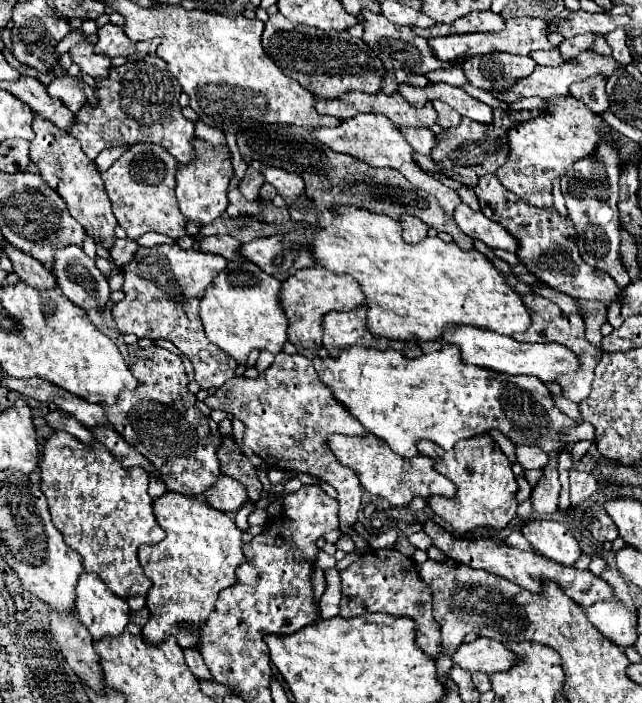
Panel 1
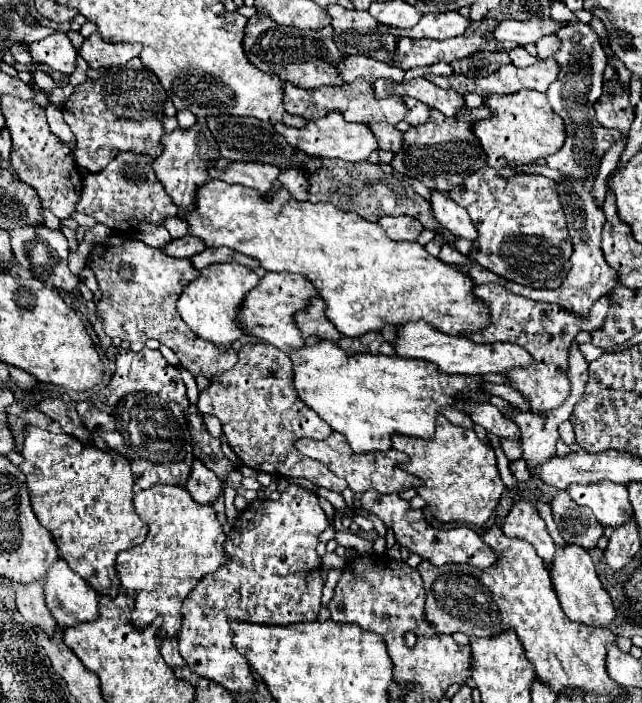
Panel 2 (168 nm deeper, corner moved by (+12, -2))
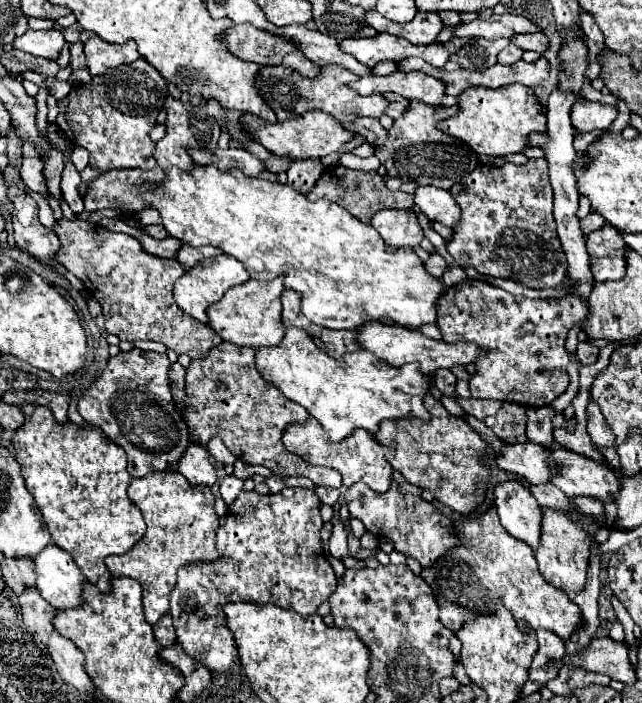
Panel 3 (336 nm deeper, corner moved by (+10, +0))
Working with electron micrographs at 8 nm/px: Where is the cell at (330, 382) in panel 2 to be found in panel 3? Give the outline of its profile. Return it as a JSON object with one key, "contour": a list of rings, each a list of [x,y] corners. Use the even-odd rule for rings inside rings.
{"contour":[[[288,327],[280,345],[258,349],[256,365],[290,401],[302,405],[314,419],[318,419],[332,441],[352,437],[356,429],[376,433],[384,419],[420,419],[422,399],[432,387],[432,379],[414,363],[392,367],[366,349],[334,359],[324,349],[316,347],[312,337],[298,327]]]}

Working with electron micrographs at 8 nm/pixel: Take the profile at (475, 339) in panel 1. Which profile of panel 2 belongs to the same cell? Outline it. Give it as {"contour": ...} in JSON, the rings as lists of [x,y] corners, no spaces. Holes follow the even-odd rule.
{"contour":[[[424,321],[416,323],[404,323],[404,327],[396,327],[396,341],[394,351],[398,357],[408,359],[424,359],[430,363],[436,363],[440,373],[446,375],[484,375],[484,373],[504,373],[512,367],[528,367],[532,363],[532,357],[516,343],[490,343],[490,345],[478,345],[472,343],[466,337],[452,337],[444,335],[436,329],[432,329]]]}

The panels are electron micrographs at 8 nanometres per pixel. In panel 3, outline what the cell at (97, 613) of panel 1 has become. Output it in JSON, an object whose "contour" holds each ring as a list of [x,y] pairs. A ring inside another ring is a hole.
{"contour":[[[52,543],[34,557],[34,565],[38,571],[36,589],[54,609],[66,611],[82,605],[86,579],[68,551]]]}

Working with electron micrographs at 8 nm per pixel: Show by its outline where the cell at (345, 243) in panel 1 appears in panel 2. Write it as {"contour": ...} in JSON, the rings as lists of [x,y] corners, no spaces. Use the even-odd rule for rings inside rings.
{"contour":[[[210,179],[196,191],[196,209],[182,211],[182,219],[188,223],[190,235],[202,239],[206,247],[226,245],[256,259],[264,271],[300,273],[310,279],[320,299],[324,299],[326,319],[348,337],[358,337],[368,331],[378,331],[384,325],[400,325],[406,321],[426,321],[446,335],[460,335],[464,331],[484,329],[490,321],[488,307],[472,295],[474,281],[460,269],[428,255],[420,243],[398,243],[388,239],[378,223],[370,223],[356,213],[346,213],[332,203],[298,201],[284,187],[278,187],[270,197],[264,197],[248,187]]]}

